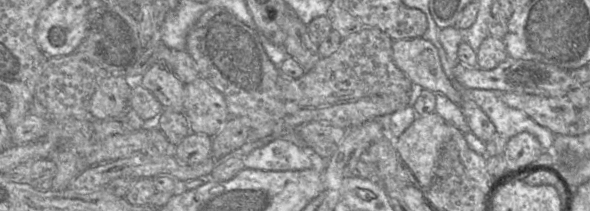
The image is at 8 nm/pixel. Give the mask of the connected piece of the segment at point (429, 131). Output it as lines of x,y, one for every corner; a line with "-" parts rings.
435,112
418,116
395,144
400,159
423,189
428,189
432,183
445,129
445,120

